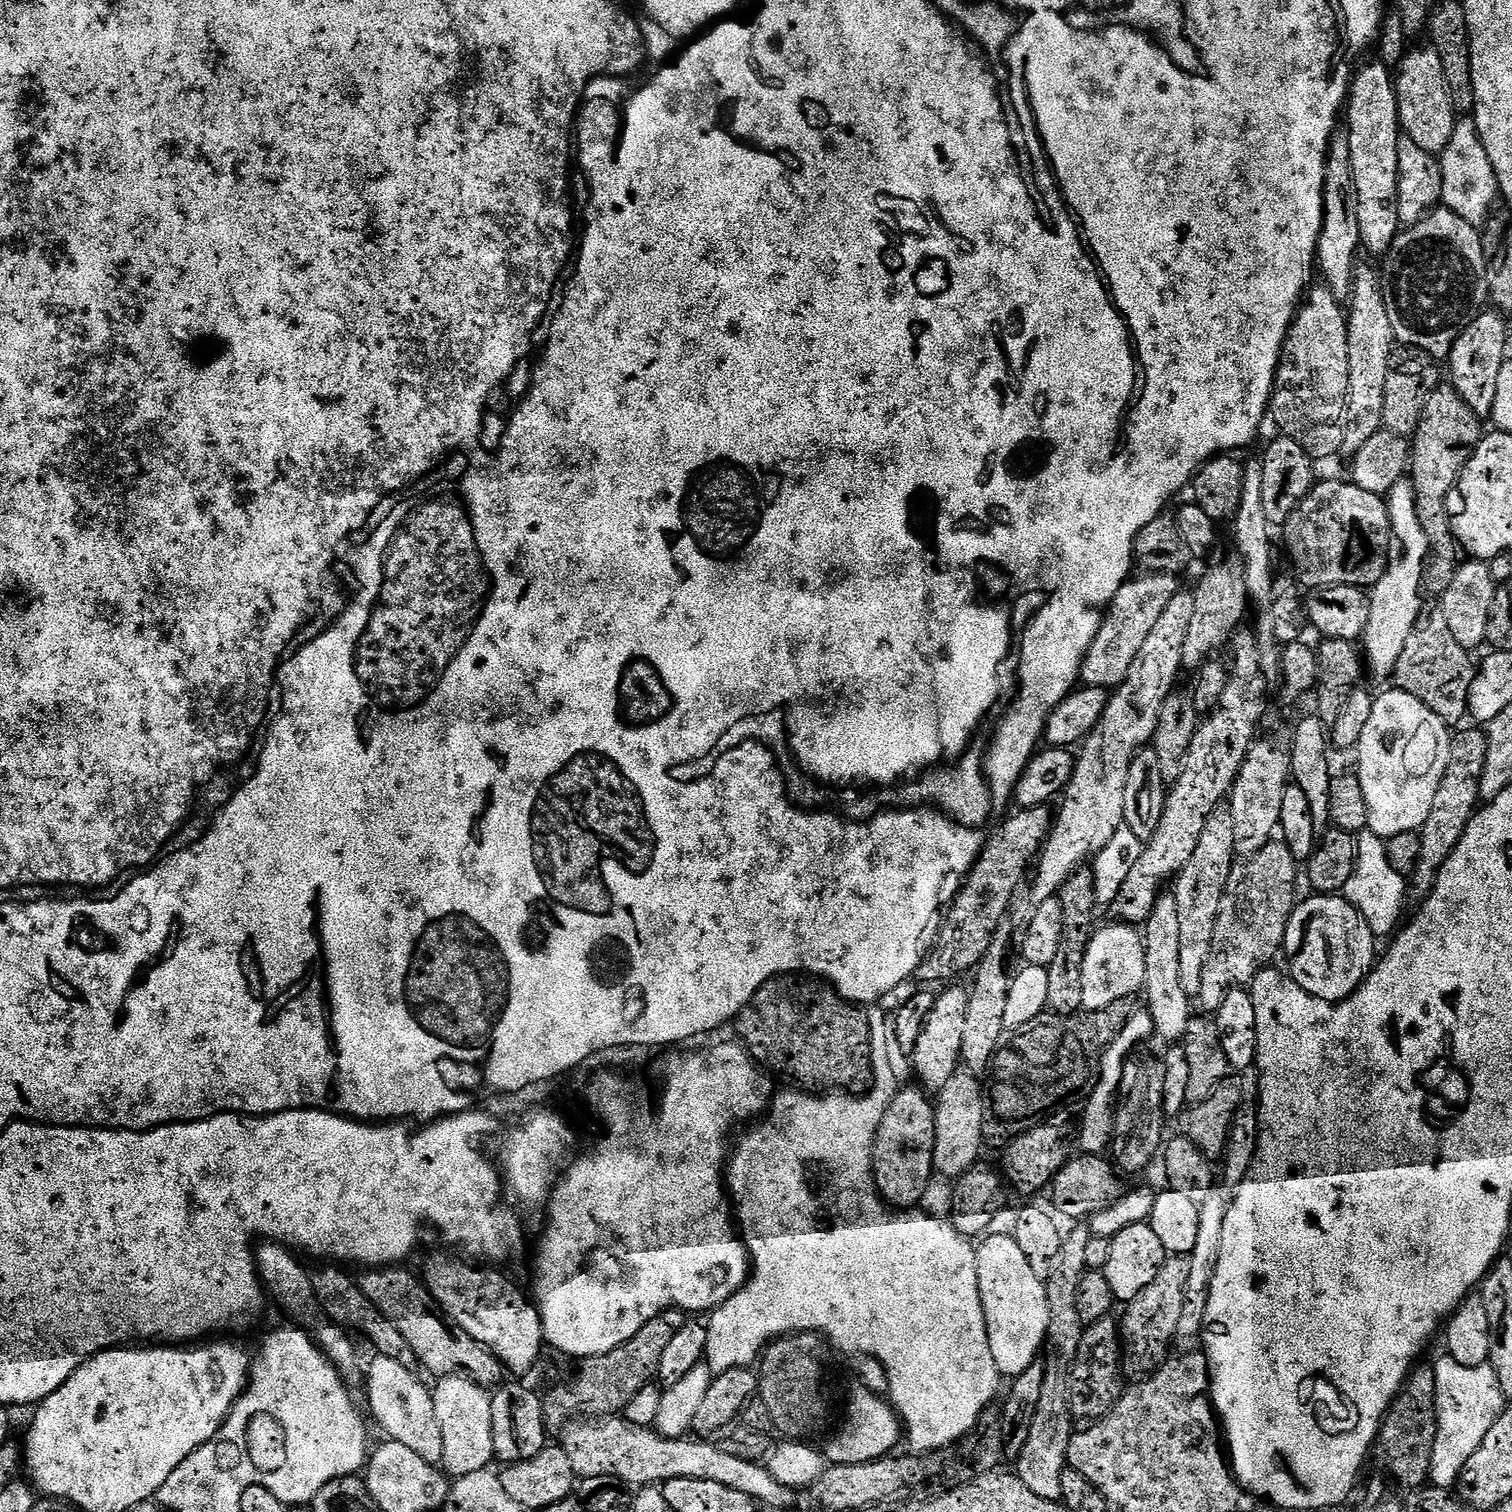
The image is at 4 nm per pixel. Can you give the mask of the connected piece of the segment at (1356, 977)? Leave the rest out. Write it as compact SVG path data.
M1312 894L1309 900L1301 899L1292 911L1290 922L1286 926L1286 938L1282 949L1288 955L1287 971L1294 982L1306 990L1306 994L1314 994L1314 998L1323 1000L1344 1000L1355 994L1363 984L1368 973L1372 971L1378 960L1376 952L1377 937L1373 936L1370 926L1362 918L1362 914L1349 900L1340 894Z

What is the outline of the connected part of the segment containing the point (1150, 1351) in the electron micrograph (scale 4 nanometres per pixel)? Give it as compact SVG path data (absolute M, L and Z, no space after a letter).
M1169 1256L1167 1262L1158 1270L1158 1278L1138 1298L1134 1298L1127 1305L1122 1328L1122 1340L1138 1351L1144 1352L1148 1360L1159 1361L1165 1355L1164 1344L1177 1339L1178 1321L1181 1319L1182 1304L1186 1299L1187 1282L1190 1277L1190 1260L1187 1256Z

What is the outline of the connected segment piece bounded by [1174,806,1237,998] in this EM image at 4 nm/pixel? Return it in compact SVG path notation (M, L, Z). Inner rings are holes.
M1221 806L1206 822L1206 830L1202 830L1202 838L1198 838L1198 846L1194 854L1190 854L1190 862L1175 877L1174 895L1178 902L1178 930L1182 942L1182 951L1178 953L1178 971L1182 973L1182 988L1189 996L1199 997L1202 986L1202 966L1206 966L1206 958L1210 958L1210 942L1214 942L1214 926L1218 922L1218 910L1222 906L1222 898L1226 890L1226 879L1223 875L1213 880L1196 881L1196 872L1200 876L1212 876L1216 868L1227 874L1237 859L1234 846L1234 818L1227 807Z

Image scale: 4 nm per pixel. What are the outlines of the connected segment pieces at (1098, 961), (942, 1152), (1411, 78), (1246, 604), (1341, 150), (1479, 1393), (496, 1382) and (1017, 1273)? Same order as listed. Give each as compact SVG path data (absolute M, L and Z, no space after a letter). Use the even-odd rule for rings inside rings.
M1111 922L1104 929L1097 931L1088 941L1086 962L1084 963L1083 995L1088 995L1087 1011L1097 1012L1100 1008L1135 997L1136 991L1144 988L1146 958L1144 940L1135 927L1123 922Z
M958 1070L935 1101L934 1169L941 1177L955 1178L966 1174L966 1170L973 1168L981 1159L980 1151L986 1147L983 1136L986 1088L980 1085L980 1080L981 1077L971 1070Z
M1431 46L1409 47L1394 69L1394 83L1403 135L1422 146L1422 150L1433 154L1443 152L1454 132L1458 109L1452 100L1450 86L1446 86L1446 73L1442 70L1438 50Z
M1239 555L1224 556L1221 560L1216 560L1208 568L1208 573L1200 580L1200 585L1194 588L1194 615L1190 617L1190 634L1186 634L1186 646L1182 654L1182 662L1184 668L1190 670L1198 670L1201 668L1205 660L1209 659L1220 647L1227 645L1231 641L1234 633L1241 627L1240 624L1247 614L1248 608L1250 612L1250 597L1248 595L1248 587L1246 586L1246 574L1244 573L1244 561Z
M1336 134L1328 150L1326 174L1324 175L1324 217L1321 230L1317 234L1316 258L1318 272L1323 283L1334 293L1337 300L1344 302L1352 294L1352 277L1356 275L1358 259L1356 252L1361 251L1358 234L1358 202L1354 194L1354 174L1350 170L1350 146L1347 135Z
M1450 1355L1441 1356L1441 1360L1434 1364L1438 1434L1434 1438L1428 1479L1437 1488L1451 1489L1459 1481L1462 1466L1470 1462L1474 1450L1482 1446L1482 1438L1486 1438L1490 1426L1494 1426L1494 1422L1498 1422L1504 1413L1506 1401L1496 1377L1496 1369L1491 1364L1462 1366L1462 1362L1454 1362Z
M372 1266L361 1272L364 1273L358 1276L358 1283L362 1294L398 1326L402 1338L410 1342L410 1350L414 1350L417 1365L424 1367L432 1378L457 1376L489 1390L505 1383L506 1369L500 1359L449 1320L446 1312L440 1311L436 1299L417 1273L415 1276L407 1272L404 1266Z
M985 1235L976 1248L976 1265L978 1266L978 1290L982 1310L988 1327L990 1338L990 1354L994 1354L994 1362L998 1366L1001 1377L1020 1378L1036 1360L1036 1351L1045 1347L1050 1326L1050 1306L1044 1289L1045 1281L1041 1273L1036 1272L1026 1262L1026 1254L1018 1247L1015 1235L989 1236Z

